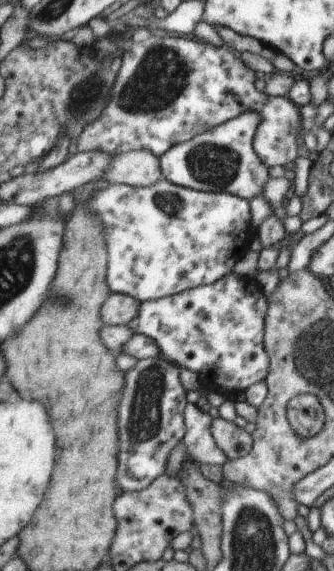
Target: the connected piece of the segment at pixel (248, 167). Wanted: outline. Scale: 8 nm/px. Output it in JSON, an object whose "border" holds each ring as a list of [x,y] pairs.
{"border":[[[246,112],[237,118],[198,134],[162,154],[162,176],[177,186],[207,192],[229,193],[253,200],[269,181],[269,167],[255,154],[255,133],[261,122],[257,112]]]}

